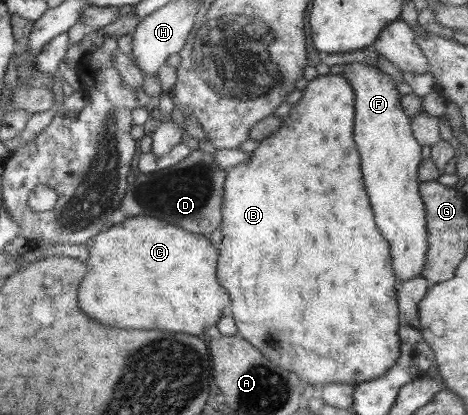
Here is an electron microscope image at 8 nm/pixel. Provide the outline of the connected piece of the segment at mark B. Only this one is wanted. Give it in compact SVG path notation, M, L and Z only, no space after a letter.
M341 74L319 75L307 81L301 91L301 98L291 107L287 115L280 117L279 126L259 145L249 152L248 157L233 168L226 170L222 184L221 209L221 244L217 256L217 282L225 288L231 302L231 312L239 337L246 340L259 354L269 359L282 369L295 373L308 385L317 383L326 385L340 382L356 385L381 376L399 358L398 306L395 286L397 280L391 270L389 246L379 230L373 224L373 214L363 190L360 170L360 156L353 144L354 94L349 83Z

